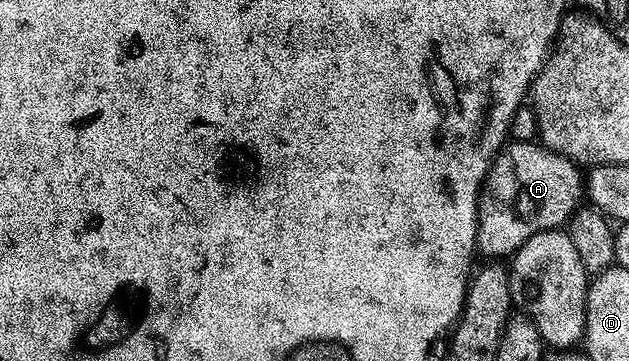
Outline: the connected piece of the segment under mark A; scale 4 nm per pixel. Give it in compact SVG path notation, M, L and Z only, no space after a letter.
M539 141L508 142L491 164L479 194L479 224L475 238L478 254L487 255L483 257L514 255L529 237L562 228L584 199L585 175L580 164L550 151Z

